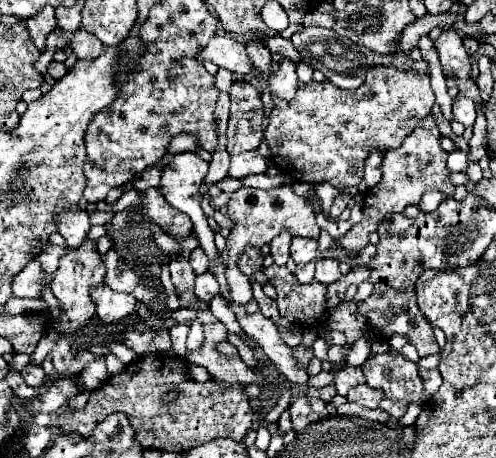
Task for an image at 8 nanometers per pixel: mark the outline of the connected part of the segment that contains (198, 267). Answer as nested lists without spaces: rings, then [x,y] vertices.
[[[200,246],[193,250],[189,257],[189,262],[196,275],[200,275],[209,270],[209,260]]]

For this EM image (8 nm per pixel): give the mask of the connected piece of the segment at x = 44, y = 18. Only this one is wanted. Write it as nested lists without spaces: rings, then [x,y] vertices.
[[[44,8],[44,12],[32,16],[26,20],[28,32],[36,44],[36,48],[44,50],[46,36],[56,28],[56,18],[54,18],[54,8]]]

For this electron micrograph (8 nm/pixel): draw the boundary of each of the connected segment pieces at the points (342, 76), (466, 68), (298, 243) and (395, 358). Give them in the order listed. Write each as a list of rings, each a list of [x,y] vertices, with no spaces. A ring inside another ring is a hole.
[[[310,26],[304,28],[302,32],[294,34],[294,48],[300,52],[300,58],[310,64],[314,70],[320,70],[328,82],[342,90],[354,90],[364,82],[364,76],[368,68],[372,66],[390,66],[390,68],[400,68],[400,70],[412,70],[412,72],[428,72],[428,62],[424,58],[412,60],[410,54],[406,52],[396,52],[396,54],[378,54],[368,48],[360,48],[360,44],[352,44],[352,40],[344,40],[342,36],[336,36],[336,32]]]
[[[452,28],[442,30],[442,34],[434,42],[434,46],[438,50],[444,74],[450,72],[458,78],[468,78],[470,76],[470,68],[472,68],[470,56],[466,54],[466,50],[462,46],[462,38],[458,36],[456,30],[452,30]]]
[[[294,236],[292,238],[292,248],[290,248],[290,256],[294,258],[294,262],[298,266],[304,266],[306,262],[316,258],[316,250],[318,250],[318,240],[312,238],[300,238]]]
[[[386,352],[370,356],[362,366],[366,384],[370,388],[380,388],[386,398],[398,402],[418,402],[422,404],[422,380],[418,374],[418,364],[408,360],[400,352]]]

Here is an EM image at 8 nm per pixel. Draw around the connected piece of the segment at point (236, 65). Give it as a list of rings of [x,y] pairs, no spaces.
[[[212,36],[212,40],[208,42],[208,46],[204,46],[198,54],[196,60],[200,60],[200,64],[204,62],[214,62],[220,68],[226,68],[234,74],[256,74],[252,62],[248,60],[246,54],[246,46],[238,40],[234,40],[232,36]]]

